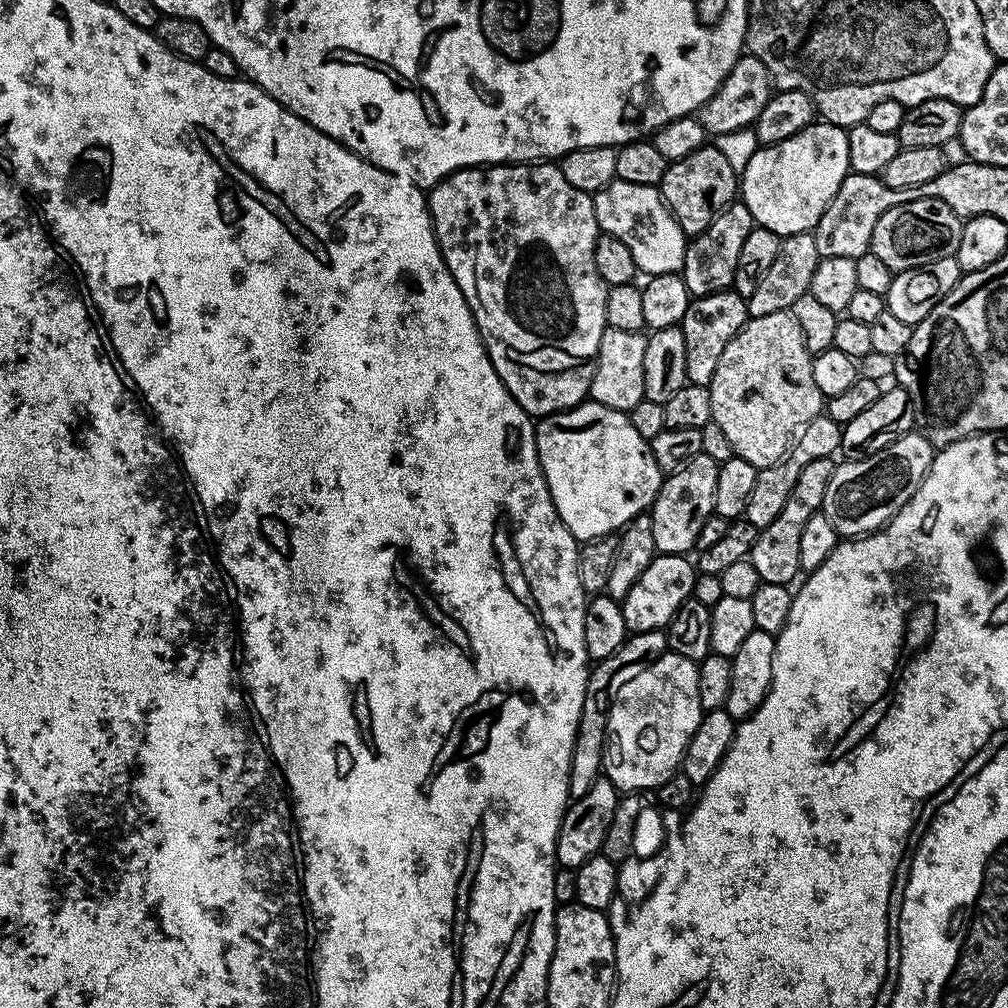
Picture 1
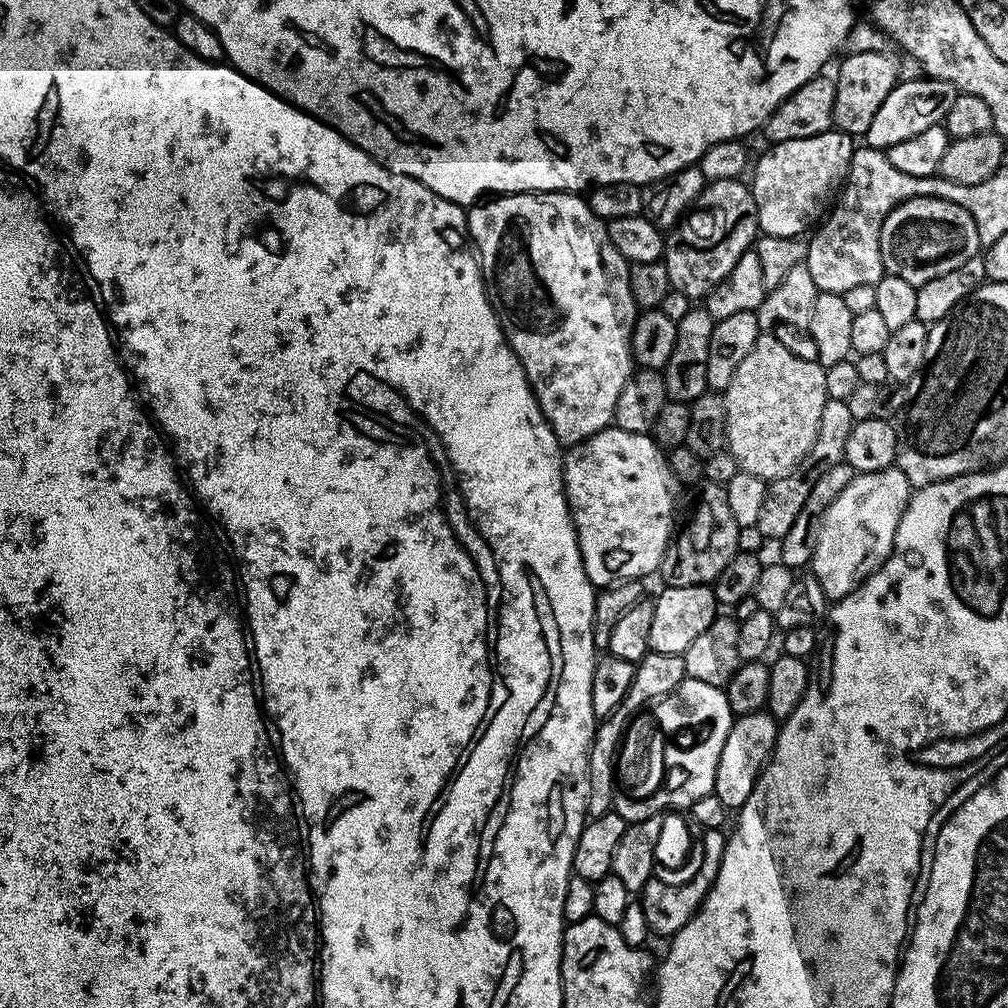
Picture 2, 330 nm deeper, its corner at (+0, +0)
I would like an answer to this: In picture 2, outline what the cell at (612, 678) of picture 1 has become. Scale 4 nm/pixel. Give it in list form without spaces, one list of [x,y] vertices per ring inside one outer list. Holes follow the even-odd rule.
[[[648,651],[640,661],[635,664],[634,682],[630,682],[630,690],[626,690],[626,698],[618,702],[618,710],[601,719],[596,725],[596,733],[590,746],[588,755],[588,791],[587,815],[591,818],[602,818],[602,814],[613,811],[612,803],[618,791],[616,778],[616,757],[620,754],[620,744],[624,741],[624,733],[628,730],[634,717],[640,715],[657,700],[675,690],[686,678],[686,662],[678,654],[658,654]]]

